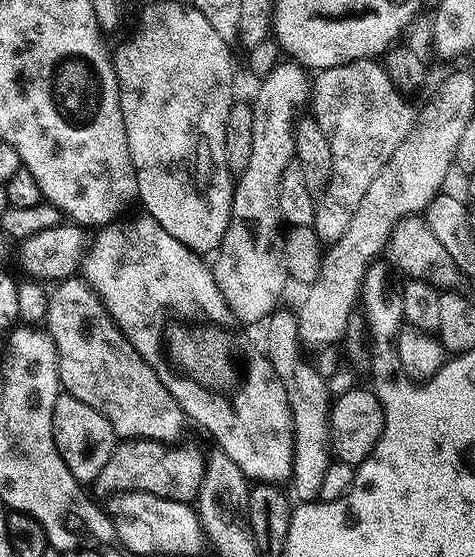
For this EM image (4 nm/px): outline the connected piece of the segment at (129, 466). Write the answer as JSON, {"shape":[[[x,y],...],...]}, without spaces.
{"shape":[[[122,440],[111,451],[111,459],[107,459],[103,471],[99,471],[91,483],[92,496],[108,499],[118,493],[150,493],[172,501],[196,502],[205,469],[202,450],[173,448],[159,441]]]}

